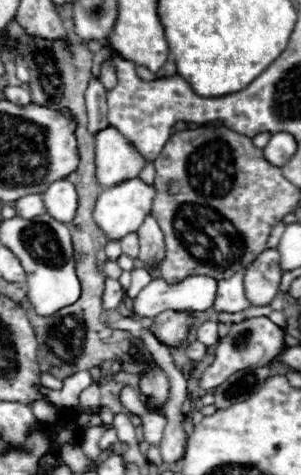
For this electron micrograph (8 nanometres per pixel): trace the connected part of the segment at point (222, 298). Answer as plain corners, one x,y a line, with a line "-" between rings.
243,272
233,274
233,278
227,278
225,282
217,284
217,296
213,302
213,310
217,314
221,314
221,312
235,314
235,312
241,312
249,306
251,304
243,292

